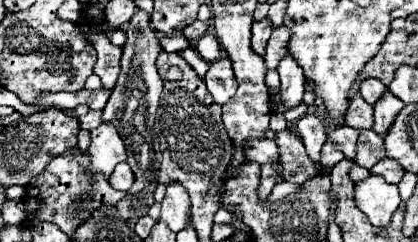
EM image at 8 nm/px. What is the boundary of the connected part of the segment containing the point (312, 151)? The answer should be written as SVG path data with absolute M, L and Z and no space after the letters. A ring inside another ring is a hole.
M305 113L299 121L297 121L297 133L303 139L303 145L307 149L307 155L319 165L319 149L325 143L325 127L321 125L321 121L313 115L313 113Z

